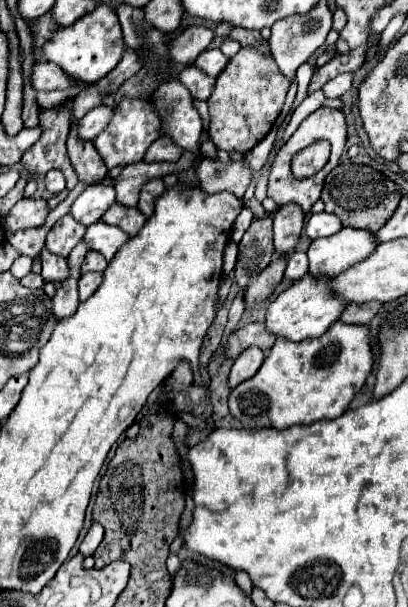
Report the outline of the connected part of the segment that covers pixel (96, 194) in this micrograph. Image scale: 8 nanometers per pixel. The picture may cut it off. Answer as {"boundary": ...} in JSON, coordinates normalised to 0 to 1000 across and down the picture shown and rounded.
{"boundary":[[[221,305],[176,334],[172,354],[216,374],[245,364],[255,348],[279,334],[279,325],[284,325],[284,315],[275,305]]]}

